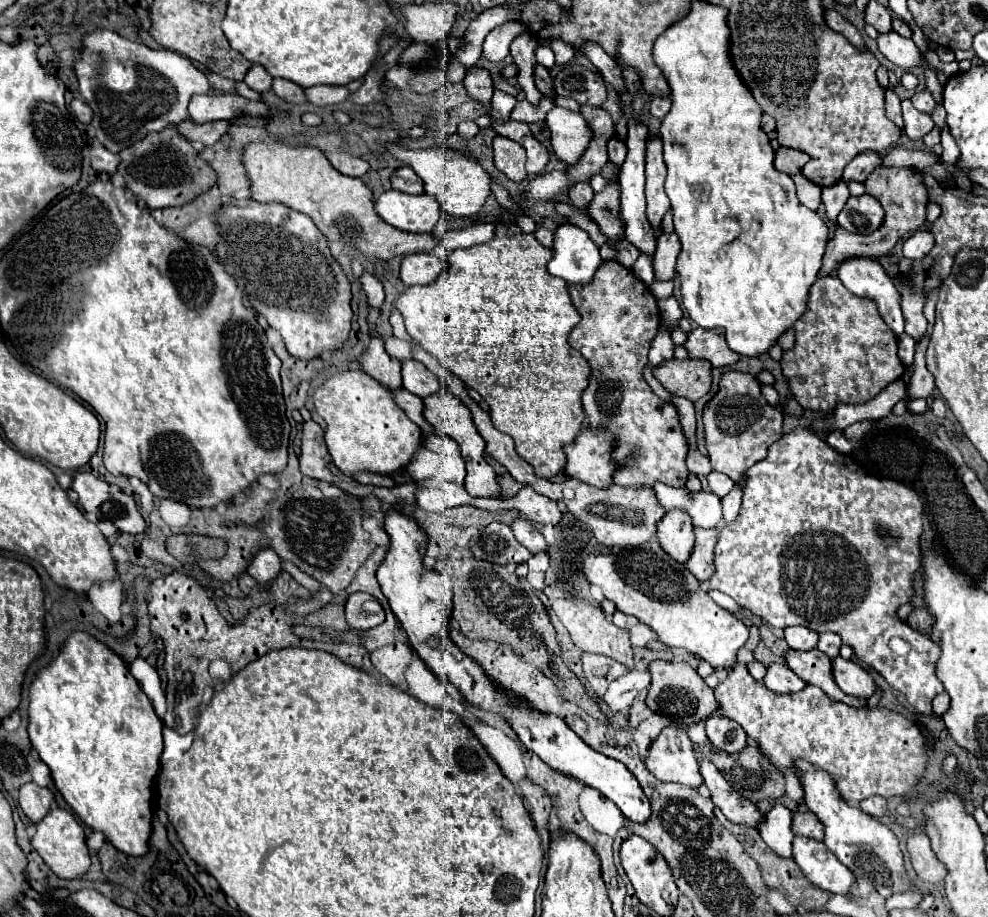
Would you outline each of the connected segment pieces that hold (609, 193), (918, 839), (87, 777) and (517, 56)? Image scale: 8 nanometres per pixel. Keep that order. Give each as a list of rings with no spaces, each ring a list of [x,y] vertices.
[[[609,181],[607,189],[595,195],[595,199],[587,209],[589,217],[597,221],[597,225],[611,239],[611,243],[615,243],[617,239],[623,239],[625,235],[621,229],[621,221],[617,221],[617,201],[619,201],[617,189],[619,189],[617,181]]]
[[[925,833],[911,835],[907,841],[907,851],[911,855],[911,865],[917,877],[925,883],[941,883],[947,875],[947,867],[935,857],[931,841]]]
[[[73,631],[61,653],[47,667],[41,667],[29,685],[27,713],[31,745],[51,769],[57,791],[79,819],[91,829],[103,831],[119,851],[145,855],[151,835],[151,781],[163,751],[163,723],[125,661],[91,633]]]
[[[521,33],[513,39],[511,43],[511,57],[515,61],[515,65],[519,67],[519,85],[521,89],[527,93],[527,101],[537,103],[541,99],[541,93],[537,91],[535,83],[533,83],[533,65],[535,65],[535,51],[537,41],[535,37],[529,37],[529,33]]]

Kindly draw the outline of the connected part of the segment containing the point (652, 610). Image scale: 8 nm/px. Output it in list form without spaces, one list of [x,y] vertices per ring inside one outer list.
[[[653,537],[641,547],[625,547],[621,553],[611,553],[611,555],[585,555],[579,563],[579,569],[583,575],[589,579],[589,583],[601,587],[603,595],[615,603],[615,607],[621,613],[635,615],[641,623],[649,625],[657,637],[667,645],[667,647],[683,647],[689,653],[709,661],[715,669],[717,667],[733,667],[737,649],[747,641],[749,631],[747,627],[729,611],[721,609],[705,591],[705,587],[689,573],[687,567],[679,565],[673,561],[669,555],[663,553],[659,541]]]

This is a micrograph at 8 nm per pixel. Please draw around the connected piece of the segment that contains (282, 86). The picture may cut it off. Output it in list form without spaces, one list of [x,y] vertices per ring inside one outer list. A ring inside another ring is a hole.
[[[273,79],[273,93],[279,95],[287,103],[305,103],[303,87],[299,87],[287,79]]]

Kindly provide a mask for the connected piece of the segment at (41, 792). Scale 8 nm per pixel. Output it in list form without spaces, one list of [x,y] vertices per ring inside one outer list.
[[[25,783],[19,791],[19,805],[33,823],[41,821],[49,813],[51,803],[53,803],[53,791],[47,787]]]

